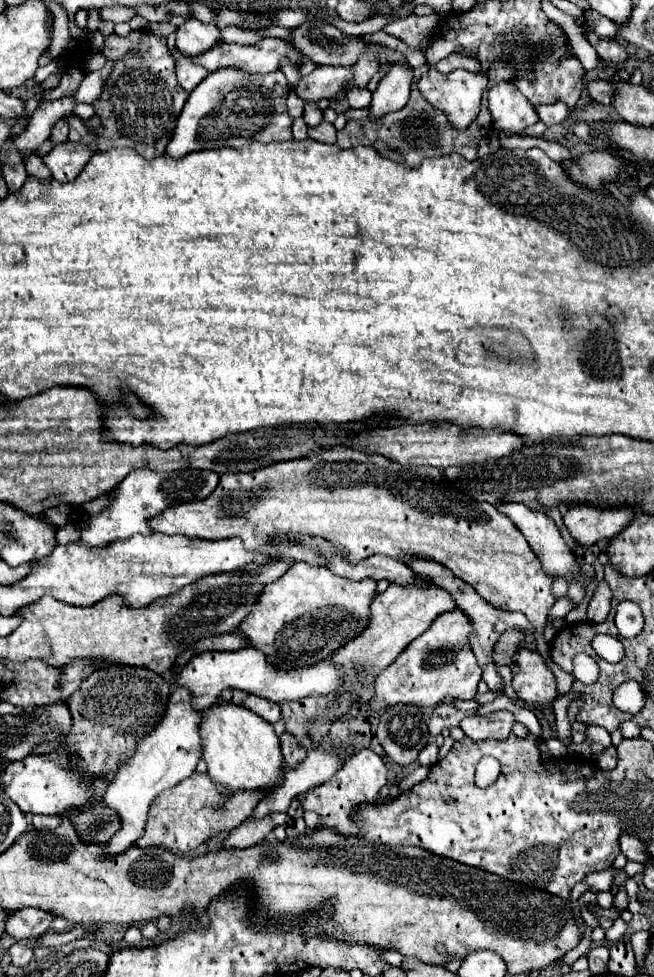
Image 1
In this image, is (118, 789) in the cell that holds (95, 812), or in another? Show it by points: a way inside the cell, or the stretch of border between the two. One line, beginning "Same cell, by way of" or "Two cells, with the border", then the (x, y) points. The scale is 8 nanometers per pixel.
Two cells, with the border (102, 845), (108, 844), (121, 827), (119, 815), (104, 803), (109, 778)

